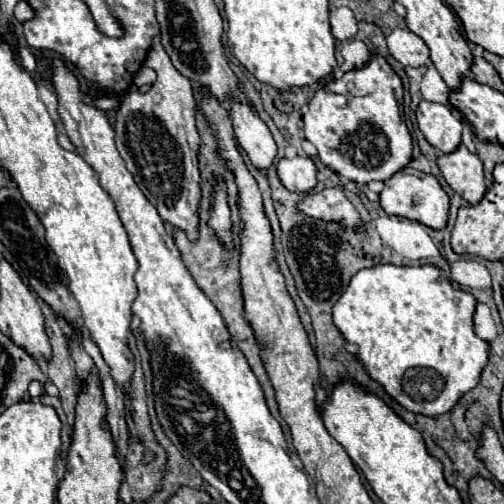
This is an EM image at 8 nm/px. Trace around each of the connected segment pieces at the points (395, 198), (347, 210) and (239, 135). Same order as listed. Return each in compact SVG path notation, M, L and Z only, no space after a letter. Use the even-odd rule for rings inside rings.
M404 169L398 171L396 175L392 175L388 181L384 181L384 189L380 193L380 205L388 215L414 219L414 221L420 221L432 229L444 229L446 227L448 209L450 209L448 195L432 173L420 175L420 173L414 173L414 171L410 173Z
M324 189L320 193L308 193L300 201L298 209L310 217L326 219L326 221L340 221L350 227L360 225L360 217L352 203L344 197L340 189Z
M238 101L230 103L230 115L236 139L240 147L246 151L250 163L256 169L266 171L278 153L276 141L268 131L266 123L248 105L242 105Z

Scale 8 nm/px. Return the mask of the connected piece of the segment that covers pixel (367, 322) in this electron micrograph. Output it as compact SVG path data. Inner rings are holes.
M384 263L384 265L374 265L370 269L362 269L358 271L348 289L344 291L344 295L336 301L334 305L334 325L342 331L344 339L350 341L350 343L356 343L358 345L358 359L364 363L366 371L370 373L370 377L378 383L384 385L384 389L388 391L388 395L392 399L396 399L402 407L406 407L408 411L412 413L422 413L422 415L444 415L448 413L456 403L458 399L468 393L470 389L474 389L478 383L480 383L480 375L482 375L482 369L486 367L488 363L488 355L490 355L490 343L480 339L476 333L474 333L474 307L476 307L476 299L474 295L470 295L468 291L462 291L462 289L456 289L444 275L438 267L434 265L416 265L416 267L396 267L396 265L390 265L390 263Z

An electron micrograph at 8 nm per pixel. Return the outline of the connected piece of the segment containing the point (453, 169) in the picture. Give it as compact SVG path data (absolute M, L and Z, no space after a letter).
M460 145L454 153L440 153L438 167L446 183L470 205L480 203L480 199L486 195L482 161L478 159L478 155L472 155L464 145Z

